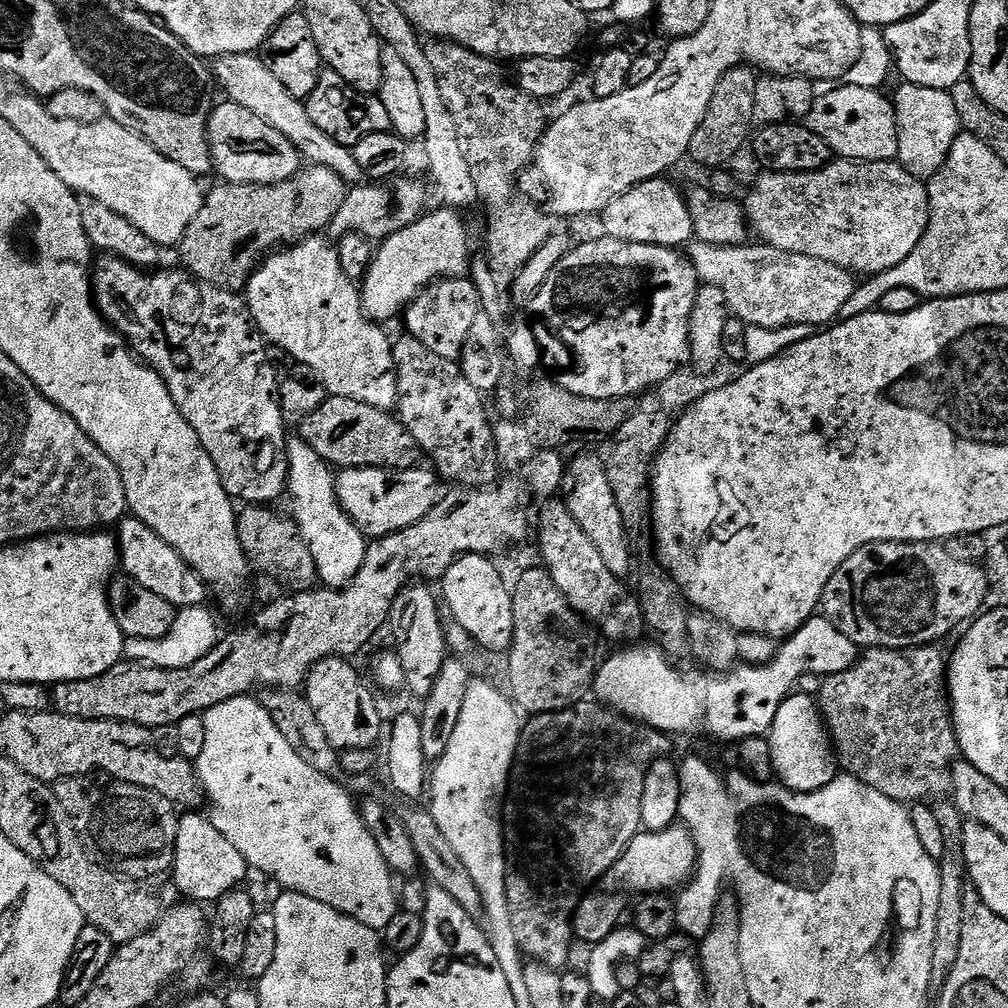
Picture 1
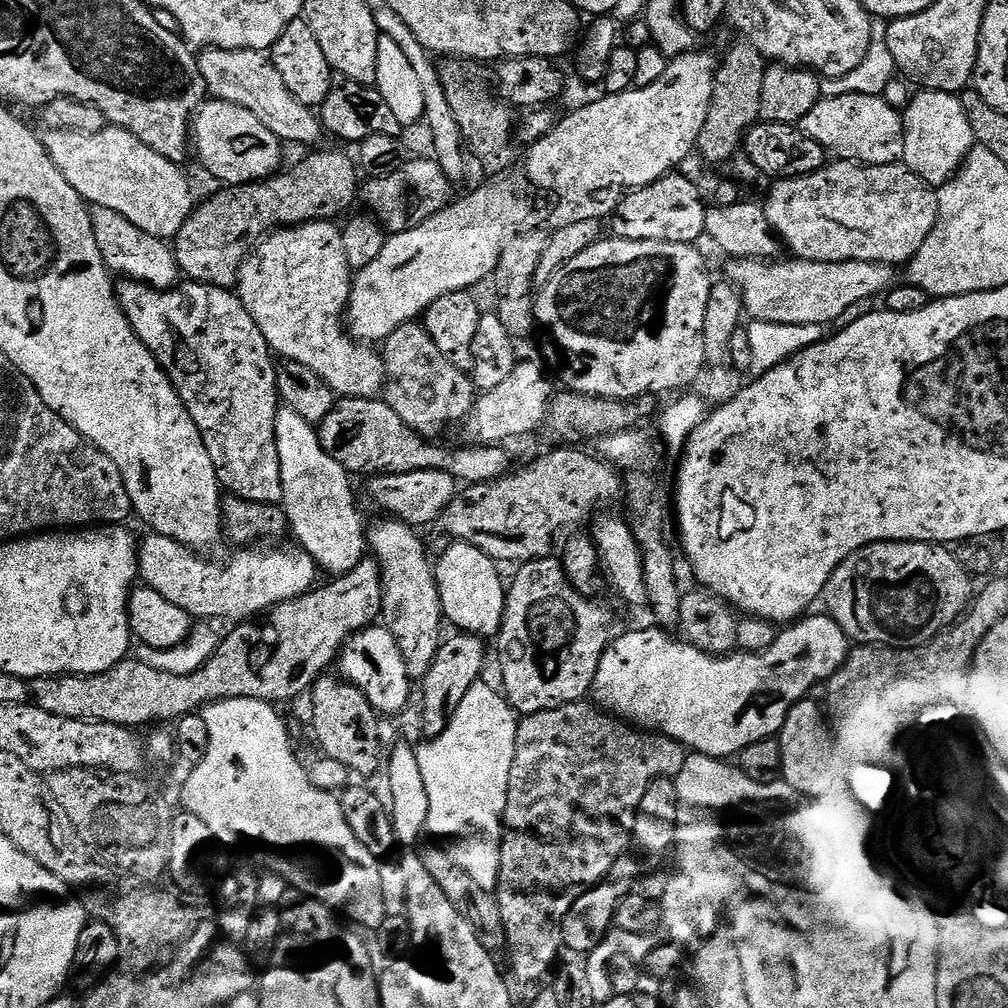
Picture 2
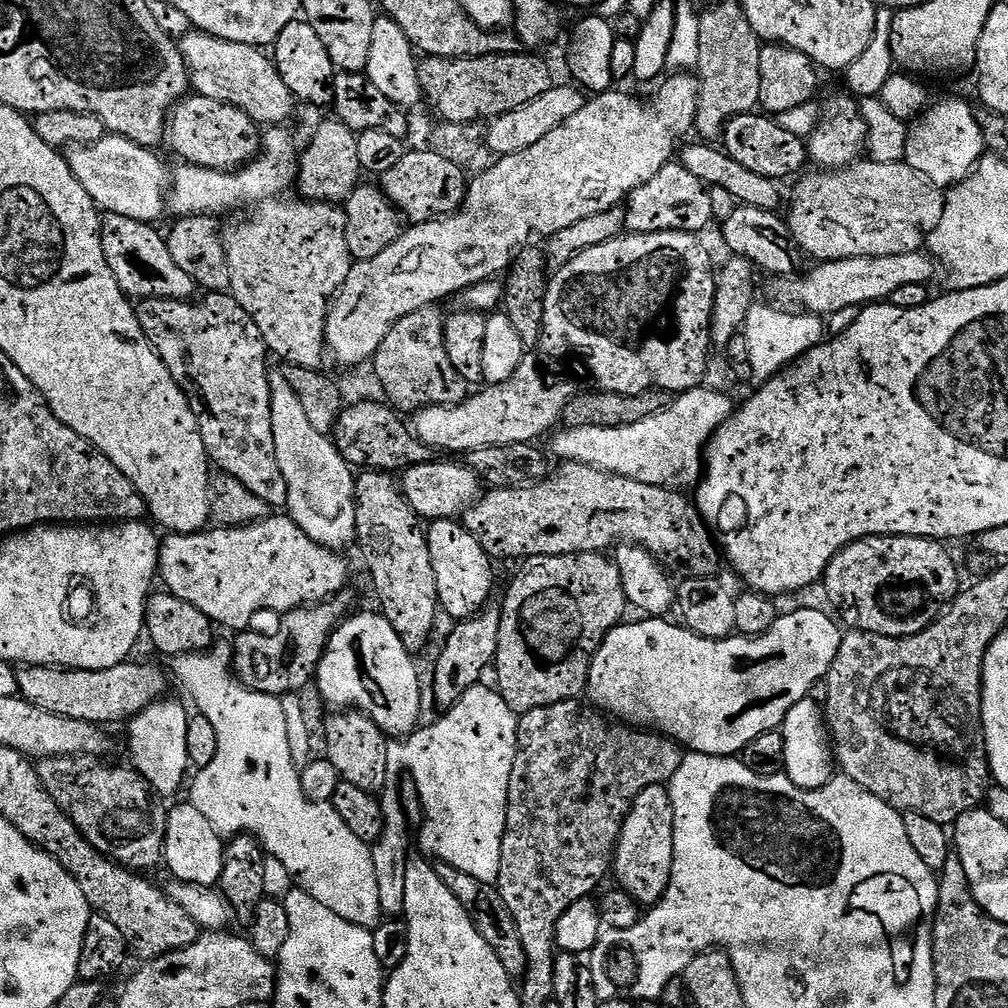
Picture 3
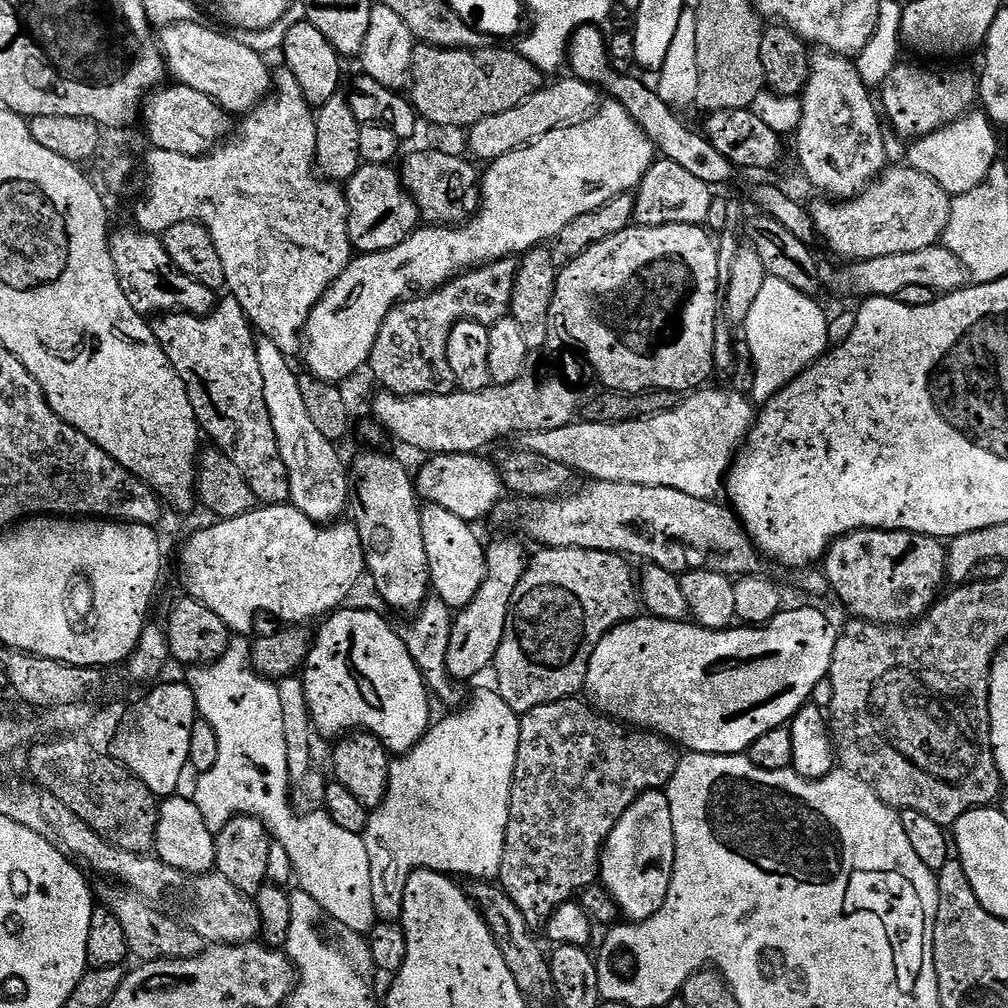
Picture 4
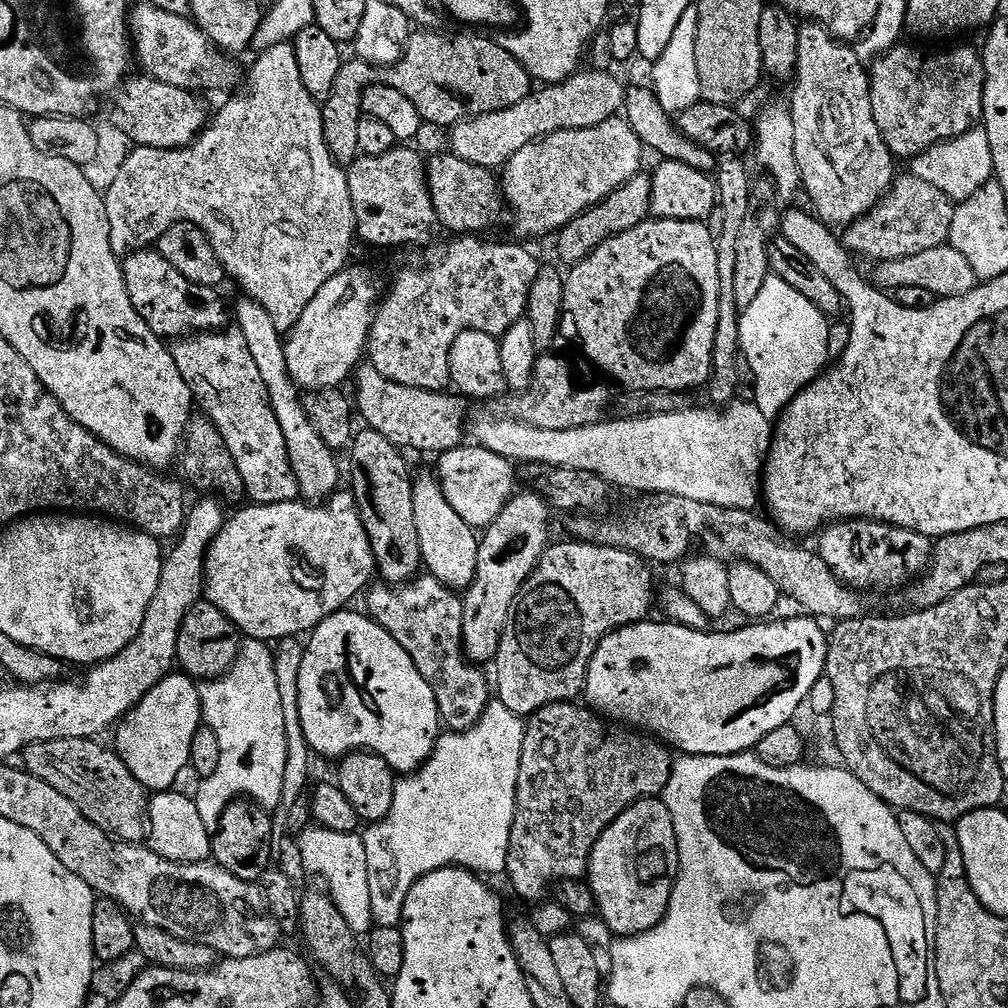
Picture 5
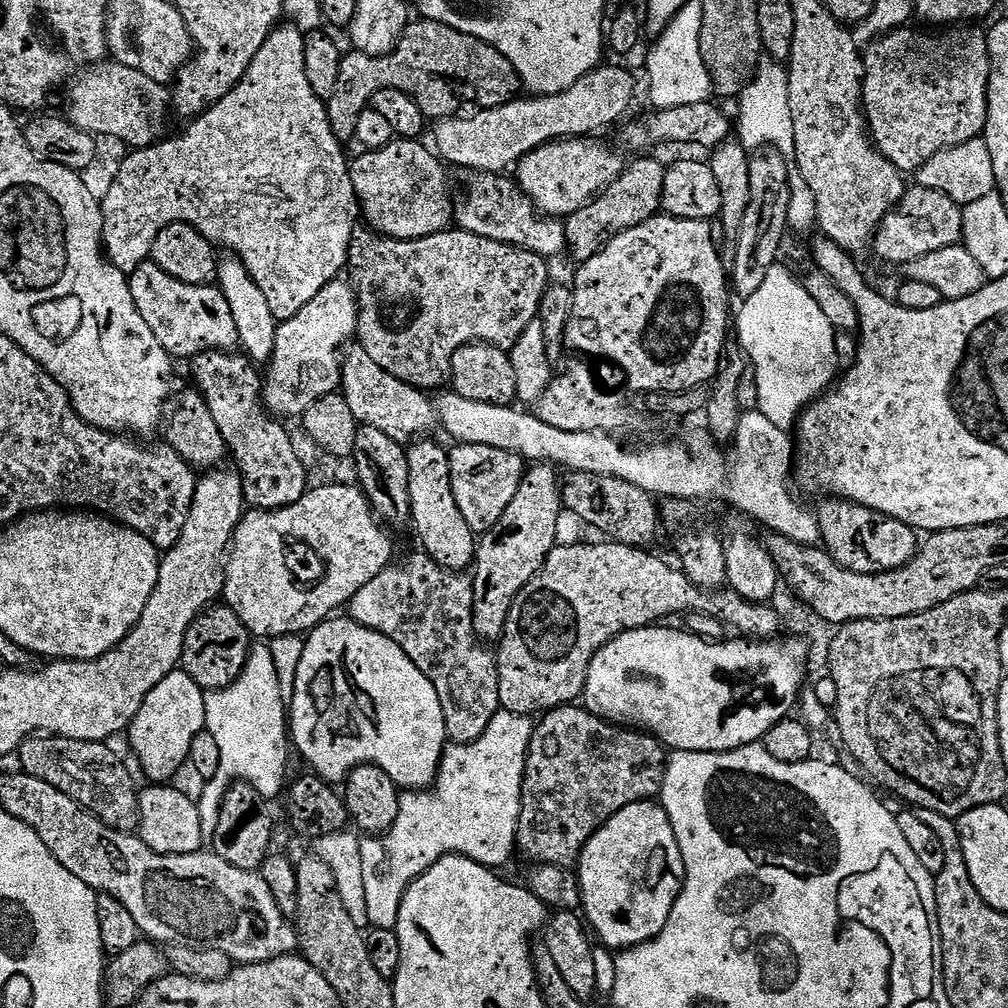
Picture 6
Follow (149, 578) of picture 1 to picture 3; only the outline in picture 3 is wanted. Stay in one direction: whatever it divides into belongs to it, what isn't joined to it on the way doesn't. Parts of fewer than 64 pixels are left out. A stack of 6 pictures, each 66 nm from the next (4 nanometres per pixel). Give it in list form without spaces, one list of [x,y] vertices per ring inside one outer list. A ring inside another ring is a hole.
[[[271,514],[264,520],[254,521],[251,524],[242,525],[239,528],[224,528],[212,526],[202,532],[182,532],[179,534],[168,534],[159,541],[158,551],[158,580],[171,596],[182,598],[182,602],[190,602],[194,610],[202,610],[206,618],[212,620],[213,625],[224,628],[236,628],[235,630],[244,630],[249,627],[248,624],[255,618],[256,612],[276,612],[283,614],[292,612],[296,608],[302,608],[310,604],[318,604],[332,599],[333,596],[345,591],[344,583],[348,580],[348,564],[343,560],[339,551],[331,548],[323,548],[314,538],[302,534],[302,530],[294,523],[292,517],[287,514]]]

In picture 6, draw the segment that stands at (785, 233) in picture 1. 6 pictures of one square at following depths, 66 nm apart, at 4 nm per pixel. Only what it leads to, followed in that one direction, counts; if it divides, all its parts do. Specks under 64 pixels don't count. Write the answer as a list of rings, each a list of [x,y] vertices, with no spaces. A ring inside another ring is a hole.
[[[912,186],[904,193],[900,205],[880,223],[876,232],[874,252],[892,264],[903,266],[911,260],[934,254],[936,250],[959,245],[964,239],[964,210],[938,190]]]

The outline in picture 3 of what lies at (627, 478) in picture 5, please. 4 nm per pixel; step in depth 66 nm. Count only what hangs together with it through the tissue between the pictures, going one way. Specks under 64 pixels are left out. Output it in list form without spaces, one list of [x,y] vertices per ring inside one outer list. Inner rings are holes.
[[[707,386],[689,388],[687,392],[679,393],[669,408],[663,408],[650,418],[642,418],[642,422],[634,422],[634,426],[582,426],[557,431],[551,437],[551,455],[561,456],[559,459],[564,462],[573,460],[579,464],[592,464],[595,468],[634,478],[643,484],[688,490],[701,479],[709,440],[731,418],[733,411],[734,403],[730,397]]]

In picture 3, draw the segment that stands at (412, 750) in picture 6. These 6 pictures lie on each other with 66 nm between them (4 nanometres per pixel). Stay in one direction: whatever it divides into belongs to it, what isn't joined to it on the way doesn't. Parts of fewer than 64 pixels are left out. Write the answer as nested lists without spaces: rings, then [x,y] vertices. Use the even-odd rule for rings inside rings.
[[[373,610],[373,612],[360,612],[349,615],[347,618],[340,621],[336,625],[335,630],[332,631],[332,637],[328,639],[328,645],[326,650],[322,654],[322,658],[318,662],[316,667],[316,675],[314,677],[314,688],[320,691],[320,696],[328,704],[333,704],[331,707],[336,710],[355,710],[358,712],[365,712],[366,715],[377,726],[380,727],[389,737],[404,738],[409,735],[421,723],[420,720],[420,676],[416,673],[416,664],[414,661],[413,653],[406,650],[406,646],[402,646],[402,638],[398,638],[398,634],[394,634],[394,626],[390,626],[390,622],[379,611]]]

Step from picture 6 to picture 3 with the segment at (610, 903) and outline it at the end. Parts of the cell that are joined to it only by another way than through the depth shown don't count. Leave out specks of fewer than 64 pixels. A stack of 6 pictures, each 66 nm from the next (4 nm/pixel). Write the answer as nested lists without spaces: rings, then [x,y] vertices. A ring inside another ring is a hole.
[[[665,785],[646,786],[646,790],[636,796],[616,843],[614,876],[616,872],[616,880],[620,883],[617,885],[641,906],[655,906],[666,894],[675,865],[676,827],[672,799]]]

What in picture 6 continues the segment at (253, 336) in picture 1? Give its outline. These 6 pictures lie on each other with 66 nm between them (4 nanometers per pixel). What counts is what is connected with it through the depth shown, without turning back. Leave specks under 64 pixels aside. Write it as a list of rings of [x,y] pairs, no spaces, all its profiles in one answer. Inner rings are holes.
[[[204,352],[191,361],[192,376],[196,379],[194,388],[204,396],[210,412],[218,422],[227,451],[236,458],[240,479],[244,481],[244,503],[249,509],[261,512],[276,512],[303,498],[309,491],[308,472],[304,469],[304,460],[296,453],[296,444],[292,436],[283,428],[279,419],[273,418],[262,403],[262,376],[257,365],[247,355],[236,356],[232,352]]]

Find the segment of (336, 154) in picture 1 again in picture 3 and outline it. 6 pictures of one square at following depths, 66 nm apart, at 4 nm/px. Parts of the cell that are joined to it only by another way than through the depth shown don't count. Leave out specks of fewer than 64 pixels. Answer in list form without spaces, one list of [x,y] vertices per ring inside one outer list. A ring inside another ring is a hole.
[[[188,30],[184,37],[179,37],[178,43],[188,67],[191,87],[199,95],[241,108],[260,126],[284,126],[289,123],[287,120],[298,108],[298,101],[290,86],[282,82],[282,74],[278,74],[273,57],[269,53],[267,56],[267,51],[249,44],[226,42],[195,30]]]

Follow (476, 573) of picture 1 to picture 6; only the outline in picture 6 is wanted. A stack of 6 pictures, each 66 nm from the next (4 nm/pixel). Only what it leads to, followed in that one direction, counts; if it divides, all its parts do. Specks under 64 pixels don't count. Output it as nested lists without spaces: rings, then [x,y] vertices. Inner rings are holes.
[[[424,438],[407,449],[408,473],[410,474],[411,527],[416,527],[423,555],[450,572],[463,573],[473,567],[476,558],[477,533],[470,530],[458,502],[454,502],[452,489],[452,467],[448,457],[449,449],[435,444],[432,438]]]

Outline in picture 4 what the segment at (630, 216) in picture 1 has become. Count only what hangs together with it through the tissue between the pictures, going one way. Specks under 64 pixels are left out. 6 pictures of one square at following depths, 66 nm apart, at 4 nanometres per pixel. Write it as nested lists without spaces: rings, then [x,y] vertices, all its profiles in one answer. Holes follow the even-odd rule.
[[[663,158],[653,160],[650,170],[634,190],[636,205],[634,221],[639,227],[650,226],[704,226],[707,222],[711,200],[714,195],[713,185],[702,182],[694,174],[689,174],[678,162]]]

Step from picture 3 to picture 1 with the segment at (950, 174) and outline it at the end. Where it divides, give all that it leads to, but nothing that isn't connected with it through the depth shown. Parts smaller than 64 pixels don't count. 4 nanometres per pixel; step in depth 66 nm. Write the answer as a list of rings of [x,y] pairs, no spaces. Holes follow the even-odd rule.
[[[901,83],[900,93],[894,96],[899,128],[897,161],[915,176],[930,178],[946,162],[946,158],[962,135],[958,110],[950,106],[948,92],[935,92],[922,86]]]

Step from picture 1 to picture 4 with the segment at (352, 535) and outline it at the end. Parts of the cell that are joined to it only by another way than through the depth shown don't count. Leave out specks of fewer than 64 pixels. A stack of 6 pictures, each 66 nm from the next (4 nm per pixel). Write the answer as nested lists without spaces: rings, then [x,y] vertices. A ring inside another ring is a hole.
[[[260,338],[257,339],[258,366],[262,366],[262,394],[266,394],[266,410],[270,410],[270,422],[274,426],[274,438],[278,438],[278,450],[282,454],[282,462],[286,462],[286,474],[290,478],[290,503],[293,508],[302,510],[306,518],[310,518],[316,524],[327,526],[339,521],[340,516],[345,515],[350,504],[350,472],[340,461],[336,453],[337,445],[331,440],[322,438],[322,433],[314,427],[309,412],[302,399],[302,386],[298,372],[292,369],[293,361],[274,342]]]

